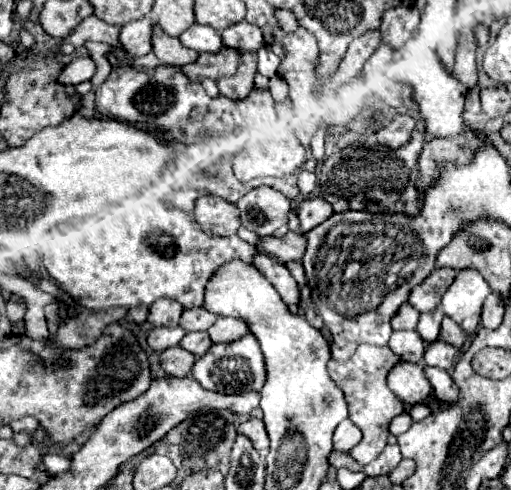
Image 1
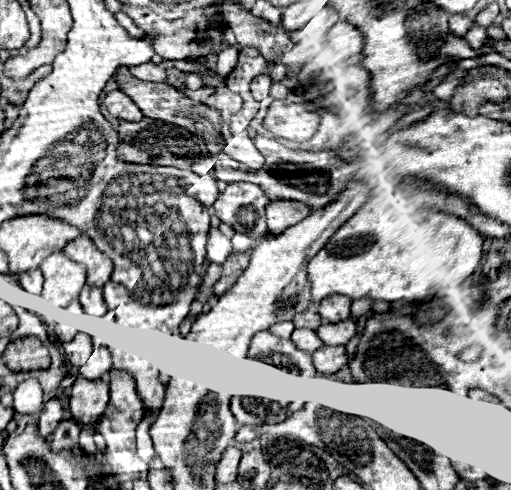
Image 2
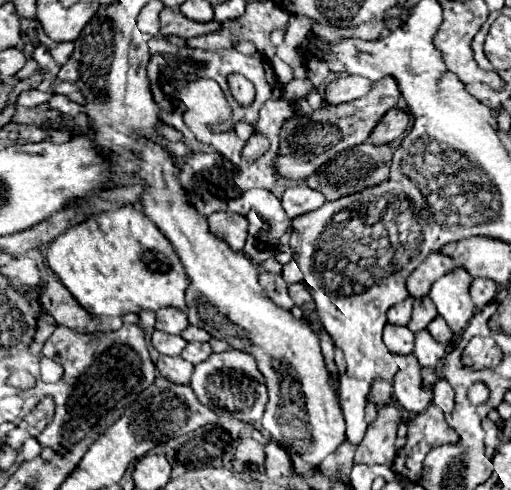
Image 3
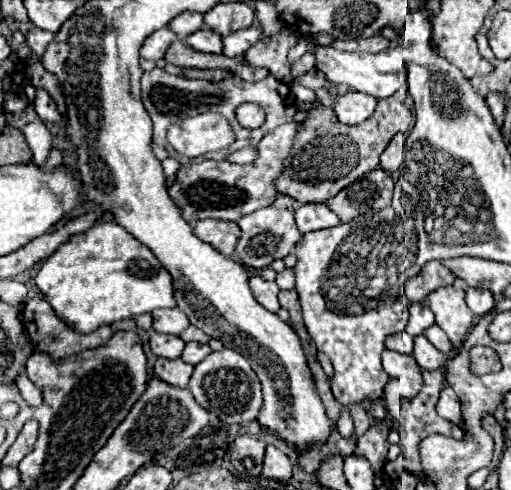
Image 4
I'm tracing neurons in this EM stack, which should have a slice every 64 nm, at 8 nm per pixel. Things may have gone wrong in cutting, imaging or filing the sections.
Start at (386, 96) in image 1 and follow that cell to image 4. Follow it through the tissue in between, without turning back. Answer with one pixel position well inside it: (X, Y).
(353, 108)

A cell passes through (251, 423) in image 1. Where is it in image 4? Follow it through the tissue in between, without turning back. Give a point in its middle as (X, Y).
(279, 466)

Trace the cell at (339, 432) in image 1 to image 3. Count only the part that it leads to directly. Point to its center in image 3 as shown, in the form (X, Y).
(458, 175)

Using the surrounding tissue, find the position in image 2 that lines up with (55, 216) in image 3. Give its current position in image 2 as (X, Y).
(477, 201)

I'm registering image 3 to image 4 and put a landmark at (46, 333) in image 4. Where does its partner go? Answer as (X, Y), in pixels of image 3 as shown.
(64, 314)

